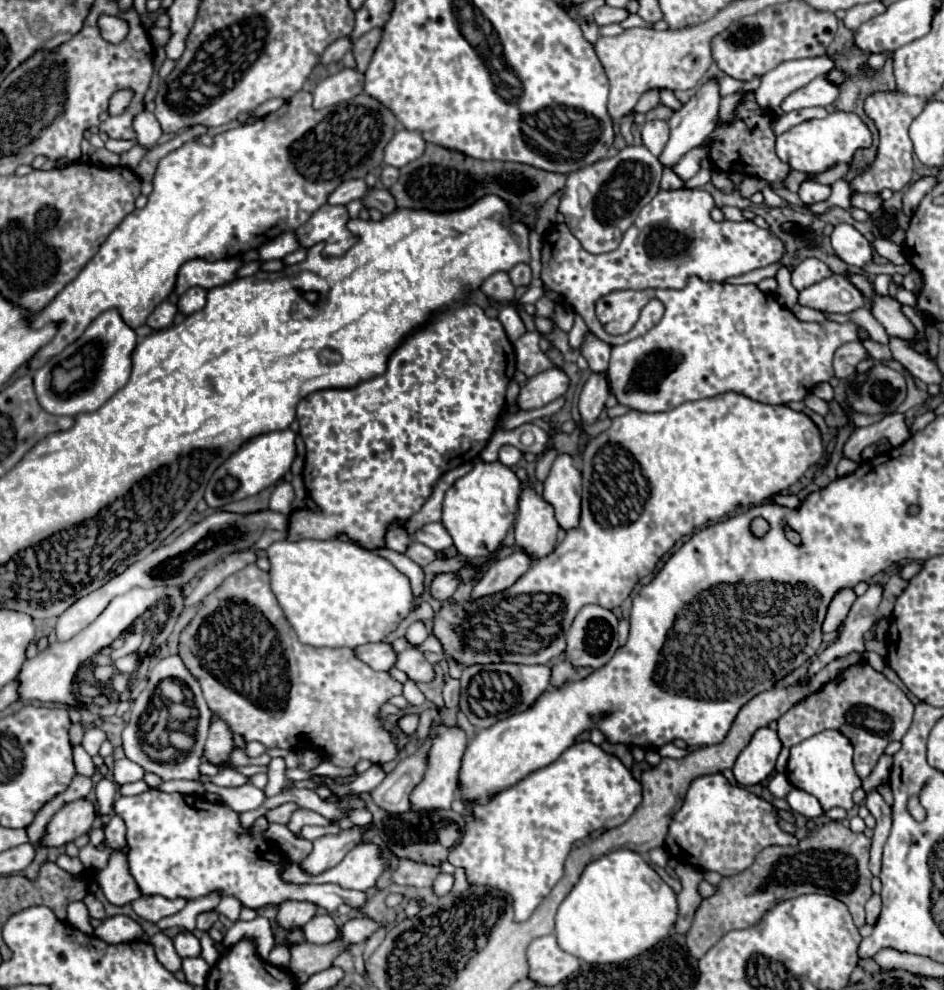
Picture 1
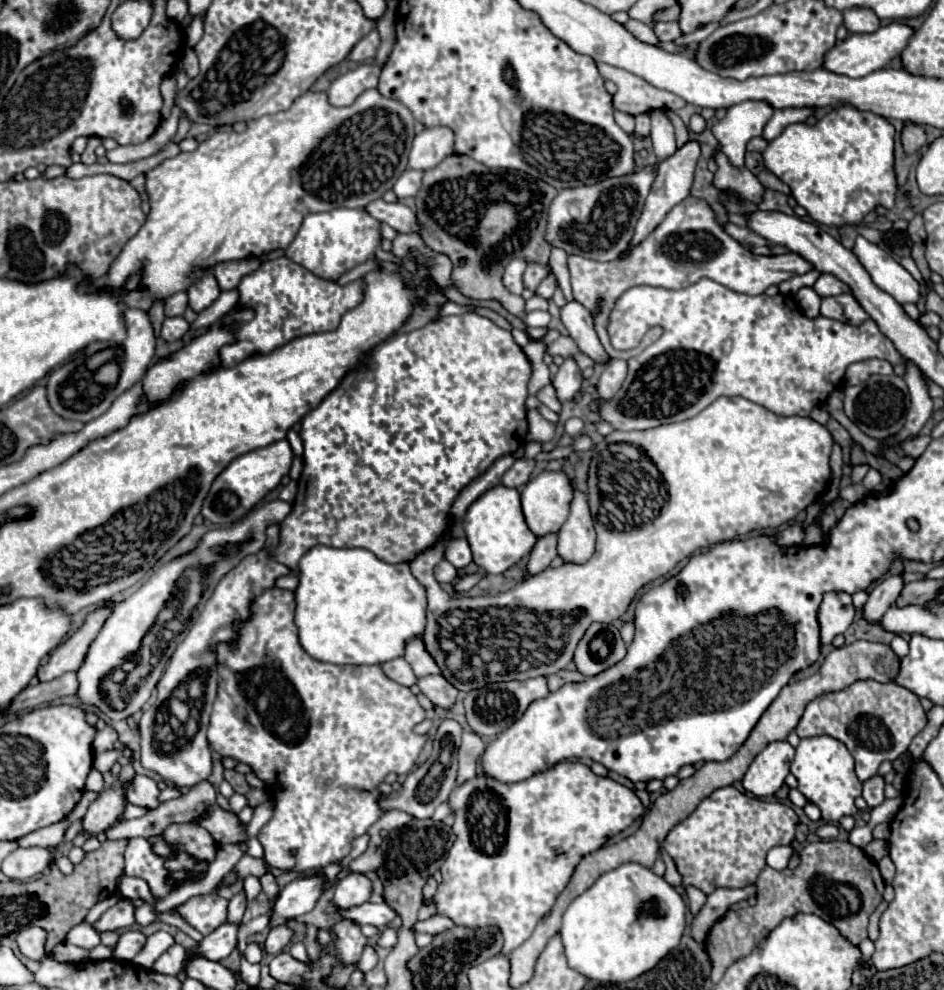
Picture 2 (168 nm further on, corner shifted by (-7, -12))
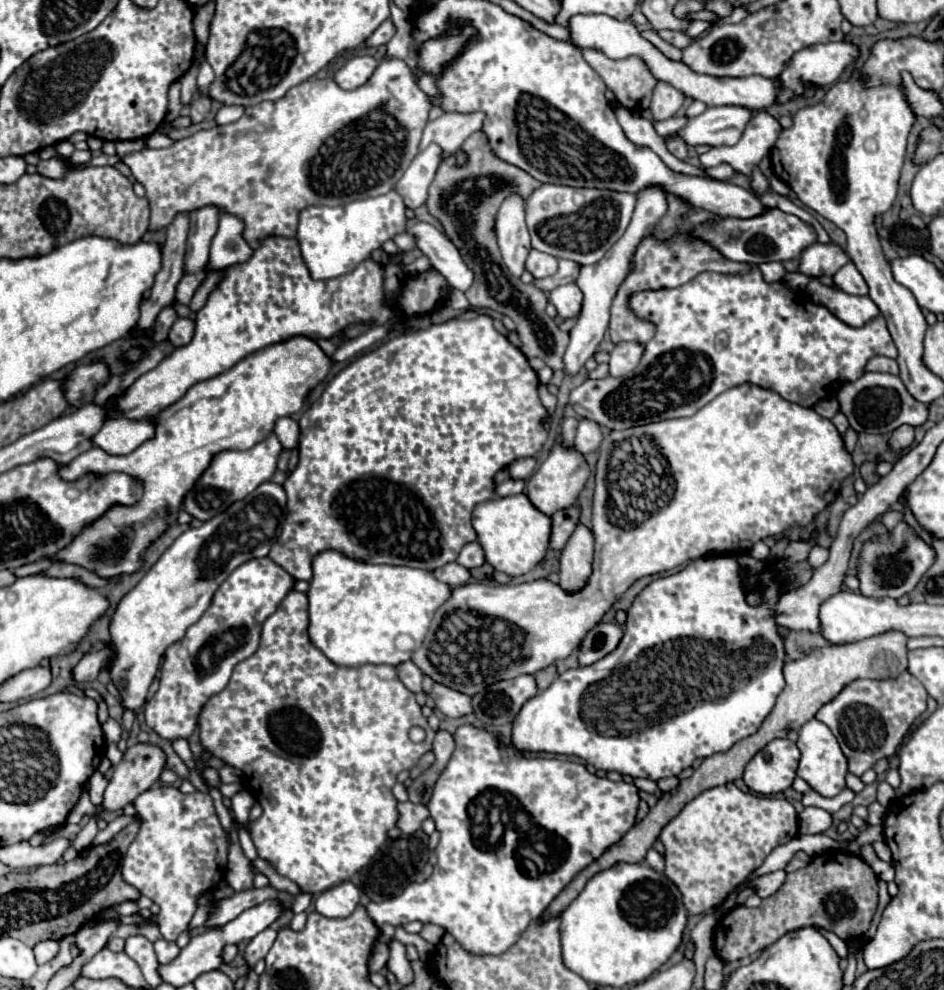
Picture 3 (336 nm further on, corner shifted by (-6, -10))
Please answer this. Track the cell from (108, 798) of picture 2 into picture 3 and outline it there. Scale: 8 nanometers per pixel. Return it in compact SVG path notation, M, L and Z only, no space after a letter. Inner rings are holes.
M149 742L133 744L123 754L123 760L113 768L109 786L105 790L103 808L123 810L141 792L149 790L159 780L165 762L165 752L159 746L153 746Z

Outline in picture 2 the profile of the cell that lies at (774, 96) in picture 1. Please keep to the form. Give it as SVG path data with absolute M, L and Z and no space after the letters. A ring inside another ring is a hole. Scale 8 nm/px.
M750 100L750 102L740 102L738 106L730 106L724 120L720 120L712 126L712 132L718 138L718 142L722 146L722 152L728 156L732 166L736 166L736 168L744 166L744 162L746 162L746 148L744 148L746 142L754 136L762 136L764 126L772 118L772 114L774 114L774 108L768 102Z

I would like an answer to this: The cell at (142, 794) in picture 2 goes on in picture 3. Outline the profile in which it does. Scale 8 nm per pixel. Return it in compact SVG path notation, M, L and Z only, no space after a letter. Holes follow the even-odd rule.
M175 786L149 788L133 806L137 808L141 828L127 850L123 880L159 904L159 930L165 940L177 940L197 910L197 898L217 888L225 878L229 852L227 834L215 812L213 798L207 792L183 794Z

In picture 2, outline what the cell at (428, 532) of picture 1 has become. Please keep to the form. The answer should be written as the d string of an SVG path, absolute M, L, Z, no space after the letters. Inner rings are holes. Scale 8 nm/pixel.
M462 534L448 542L448 546L446 546L446 560L452 566L456 566L456 568L464 568L466 564L472 562L470 546L468 546L468 542L466 542L466 538Z

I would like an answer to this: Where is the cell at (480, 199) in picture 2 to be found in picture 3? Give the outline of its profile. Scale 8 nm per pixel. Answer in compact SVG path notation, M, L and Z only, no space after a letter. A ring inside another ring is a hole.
M481 130L473 132L461 148L469 152L469 164L465 168L457 168L453 158L441 164L433 184L429 186L427 208L441 222L447 238L461 250L461 256L475 272L475 284L473 288L469 288L469 292L465 292L465 296L473 308L489 308L493 312L509 316L517 326L517 334L523 342L521 352L527 358L537 356L549 368L563 370L563 354L569 344L569 334L561 332L557 322L545 314L547 294L533 284L523 284L505 268L493 232L495 214L501 206L501 200L509 192L521 192L521 196L527 198L529 192L541 186L541 182L533 180L533 176L529 176L525 170L497 158L489 146L485 132Z

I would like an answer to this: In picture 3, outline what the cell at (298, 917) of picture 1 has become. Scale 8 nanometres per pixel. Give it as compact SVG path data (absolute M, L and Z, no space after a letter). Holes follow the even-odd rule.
M265 928L255 938L249 940L249 944L243 950L243 958L247 962L247 968L253 968L257 960L265 958L265 954L269 952L269 948L271 948L271 944L273 944L275 938L277 938L277 932L271 930L271 928Z

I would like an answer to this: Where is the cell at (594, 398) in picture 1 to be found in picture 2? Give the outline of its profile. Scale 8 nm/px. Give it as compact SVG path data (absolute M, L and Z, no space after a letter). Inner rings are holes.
M612 360L604 368L604 372L602 372L602 376L600 376L598 384L596 384L598 398L602 398L606 402L612 400L614 394L620 390L624 378L626 378L626 362L624 360Z

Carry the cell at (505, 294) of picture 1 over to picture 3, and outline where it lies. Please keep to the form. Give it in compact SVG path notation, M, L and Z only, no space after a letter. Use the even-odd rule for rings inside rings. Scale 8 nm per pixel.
M509 194L501 202L499 212L495 216L495 230L505 266L515 276L521 276L531 244L529 244L529 232L525 228L523 200L519 194Z

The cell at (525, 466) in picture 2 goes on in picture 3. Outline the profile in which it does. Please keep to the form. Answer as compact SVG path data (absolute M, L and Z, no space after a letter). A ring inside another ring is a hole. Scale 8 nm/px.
M507 480L503 484L497 486L497 496L505 498L505 496L515 496L525 492L525 482L523 480Z

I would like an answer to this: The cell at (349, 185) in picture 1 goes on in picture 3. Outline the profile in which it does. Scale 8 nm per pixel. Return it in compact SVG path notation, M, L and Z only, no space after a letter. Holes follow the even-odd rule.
M417 218L407 220L407 232L411 232L417 238L417 248L425 256L429 256L431 266L437 268L447 278L451 288L461 292L471 288L475 280L473 272L461 258L459 248L445 234L441 234L431 224L419 222Z

